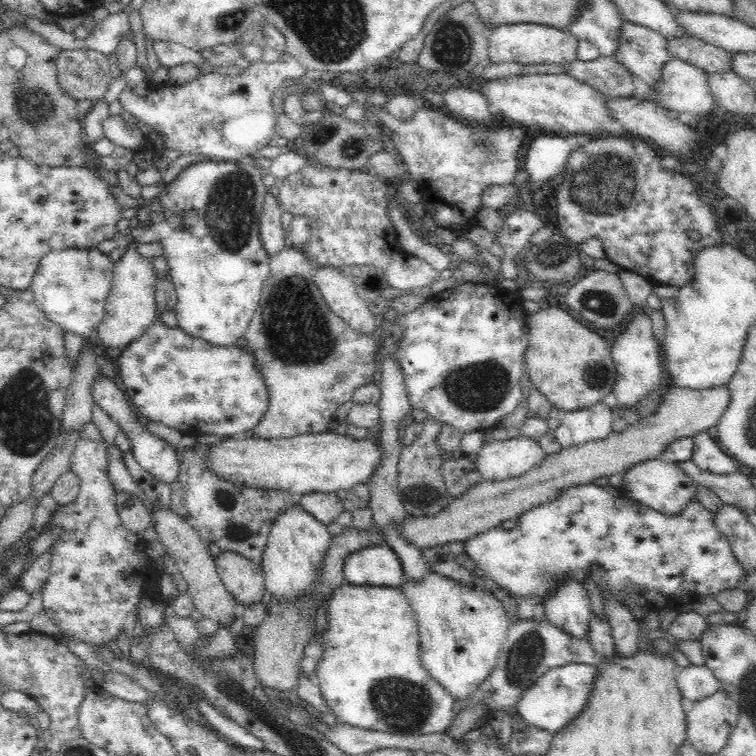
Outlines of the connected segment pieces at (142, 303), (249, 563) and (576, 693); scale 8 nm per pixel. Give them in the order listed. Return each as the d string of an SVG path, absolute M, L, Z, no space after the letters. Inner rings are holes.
M128 247L122 257L114 262L111 292L108 296L104 317L95 336L101 350L126 348L130 342L144 335L159 317L160 311L155 300L155 286L158 276L154 272L151 261L151 259L142 256L136 247Z
M222 551L215 564L222 584L236 604L248 606L262 601L265 576L261 564L232 551Z
M568 663L551 668L521 692L516 711L529 726L555 735L586 708L597 676L597 668L586 663Z

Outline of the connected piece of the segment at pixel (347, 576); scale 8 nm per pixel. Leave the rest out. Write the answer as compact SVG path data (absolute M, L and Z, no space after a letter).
M386 544L370 545L352 552L344 562L344 582L356 586L398 587L404 578L396 553Z

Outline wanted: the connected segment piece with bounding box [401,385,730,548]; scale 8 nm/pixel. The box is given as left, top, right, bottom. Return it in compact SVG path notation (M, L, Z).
M670 385L666 390L660 404L657 406L654 414L643 418L632 426L624 428L622 432L613 432L610 436L602 440L587 442L575 447L563 448L557 454L546 455L543 461L532 467L531 471L525 472L522 476L503 481L482 481L471 489L468 489L460 498L452 498L448 506L434 516L414 517L407 515L401 524L401 535L415 544L418 548L428 548L436 545L452 544L457 547L463 541L486 532L494 527L500 527L504 520L516 519L522 513L538 504L554 500L564 488L580 486L581 484L592 483L596 478L602 476L612 476L620 474L632 468L635 464L658 459L664 449L674 442L677 438L693 437L698 432L714 430L716 424L720 421L722 414L730 402L730 393L728 387L722 385L713 389L692 390L688 388Z

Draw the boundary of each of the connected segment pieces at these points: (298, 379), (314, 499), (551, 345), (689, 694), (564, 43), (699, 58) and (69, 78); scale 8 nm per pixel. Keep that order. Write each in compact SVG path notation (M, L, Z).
M287 243L278 255L270 259L269 267L270 275L262 288L258 309L244 335L249 351L255 357L254 369L260 373L268 389L266 413L249 435L270 440L321 434L334 420L338 406L351 400L358 387L376 381L379 370L374 352L380 339L377 335L366 335L352 329L330 310L313 280L315 266L301 247Z
M335 492L331 493L306 493L296 495L295 499L302 509L308 511L312 518L328 526L344 512L342 499L338 499Z
M553 303L536 314L526 315L528 347L523 355L526 374L540 393L557 409L573 411L608 400L616 382L616 368L610 346L596 332L576 322Z
M705 664L679 667L674 677L680 696L692 702L722 690L719 680Z
M501 24L488 33L489 63L561 64L576 60L578 40L569 30L560 30L544 24Z
M692 35L672 37L667 40L670 56L685 60L706 71L707 74L731 70L732 53L713 44L708 44Z
M96 50L59 51L57 81L67 96L78 100L101 100L111 85L110 60Z

